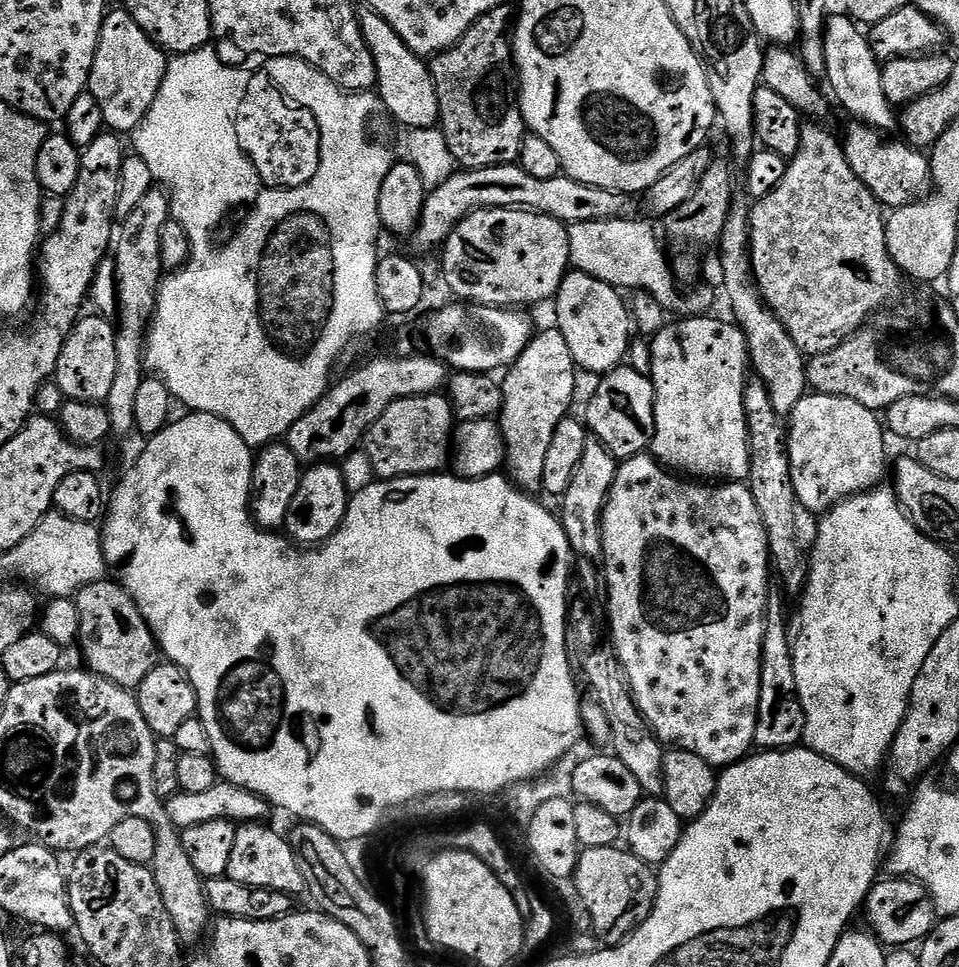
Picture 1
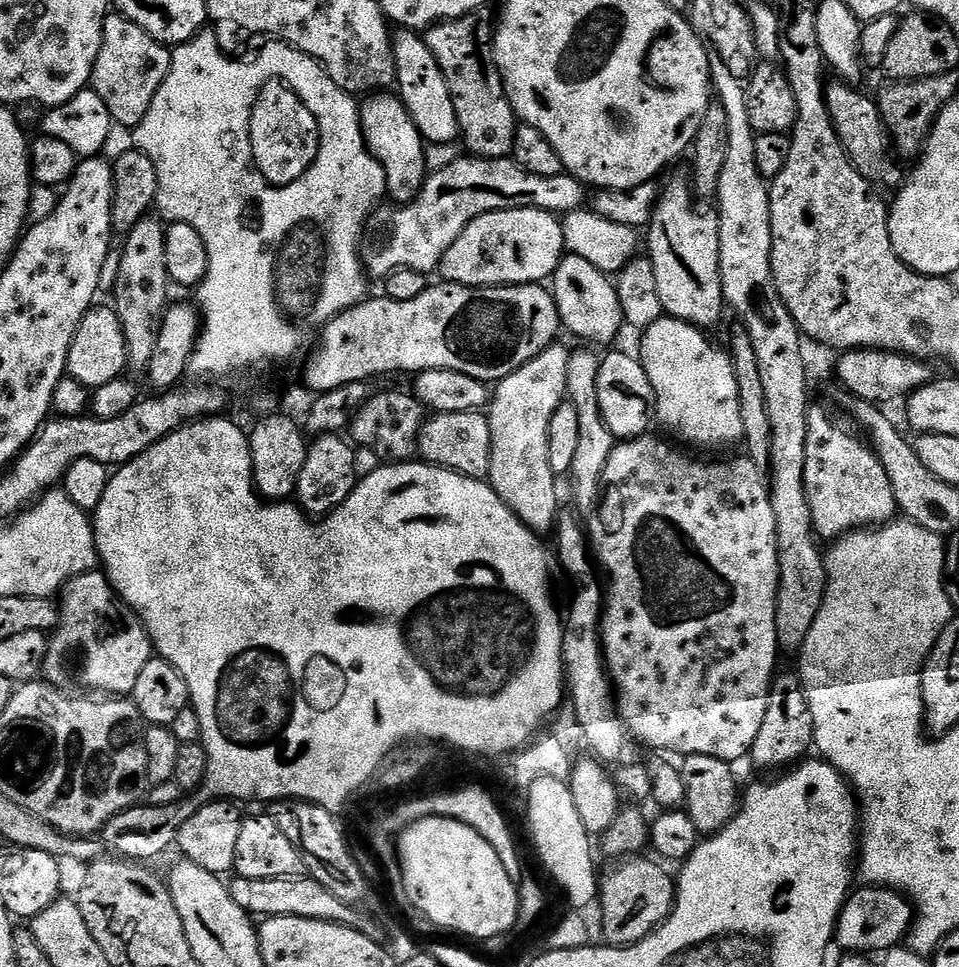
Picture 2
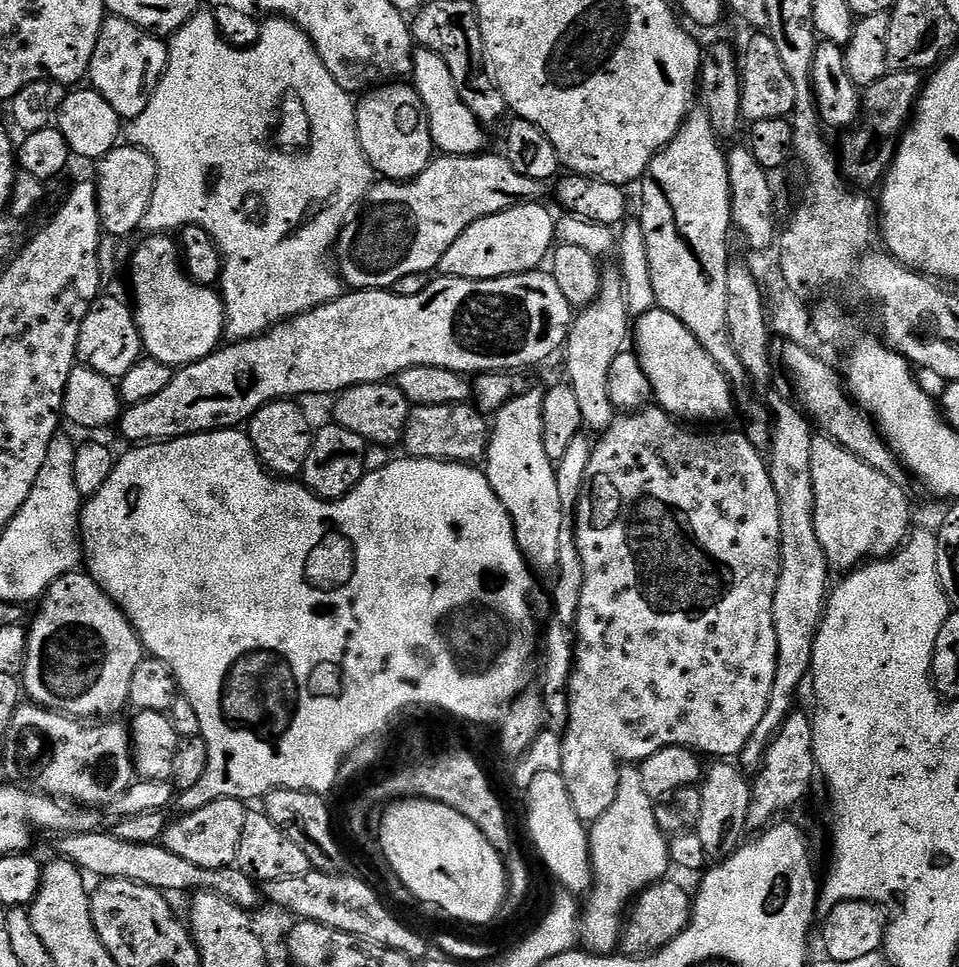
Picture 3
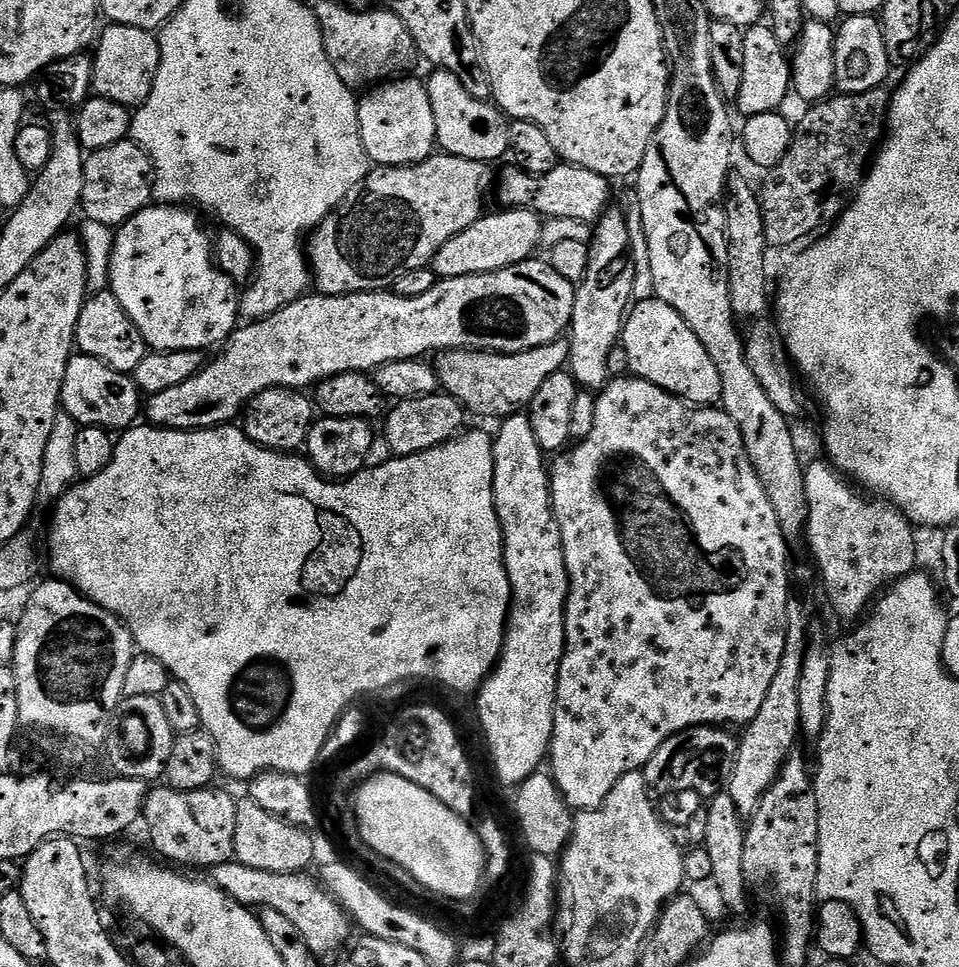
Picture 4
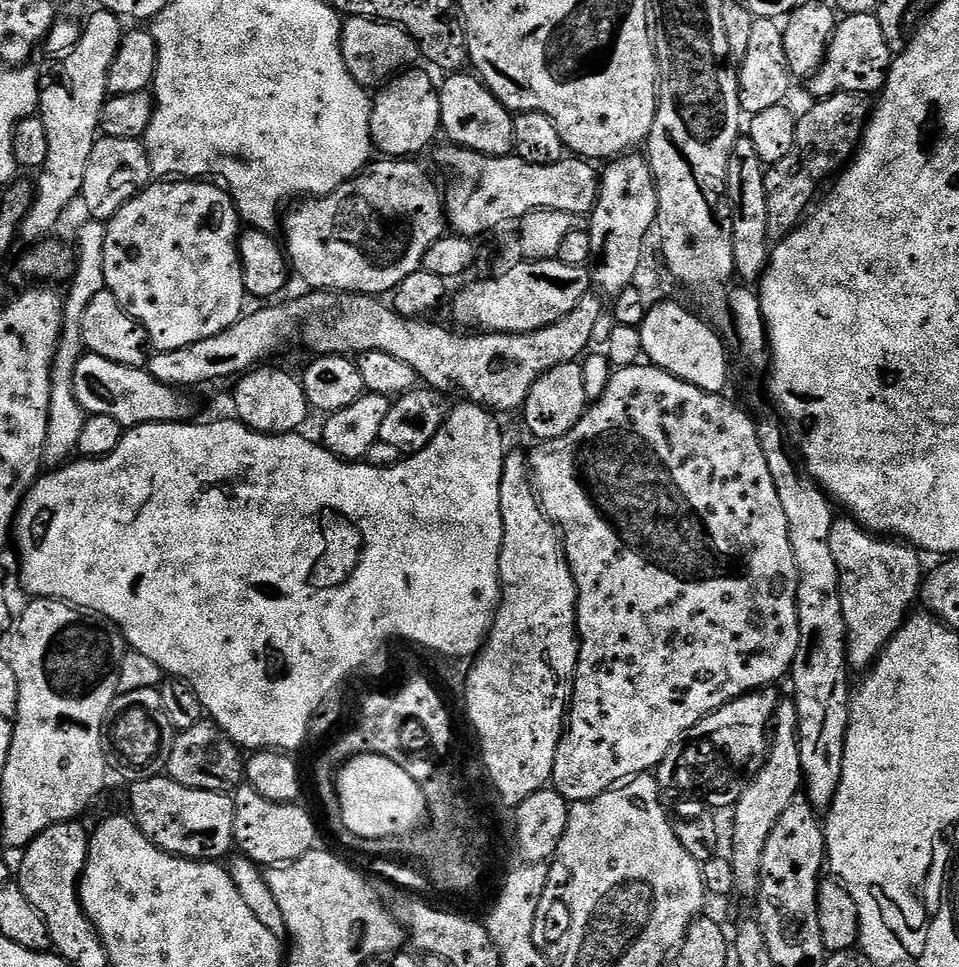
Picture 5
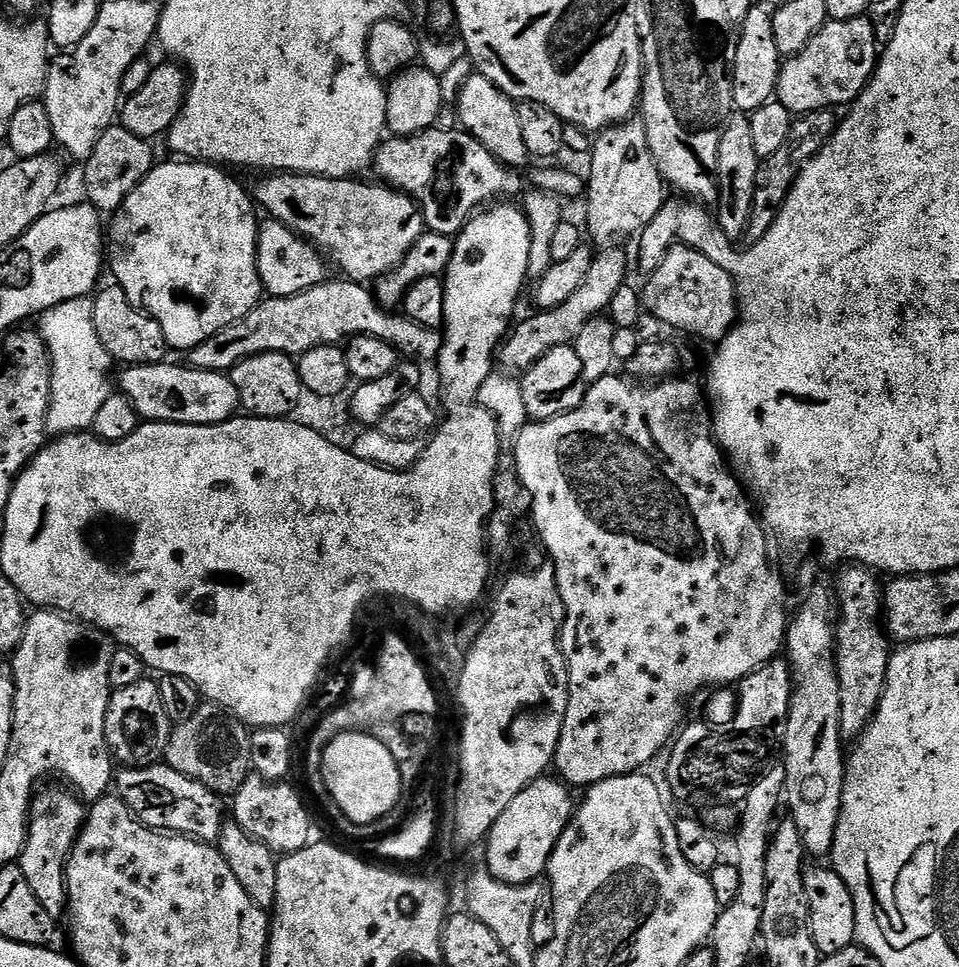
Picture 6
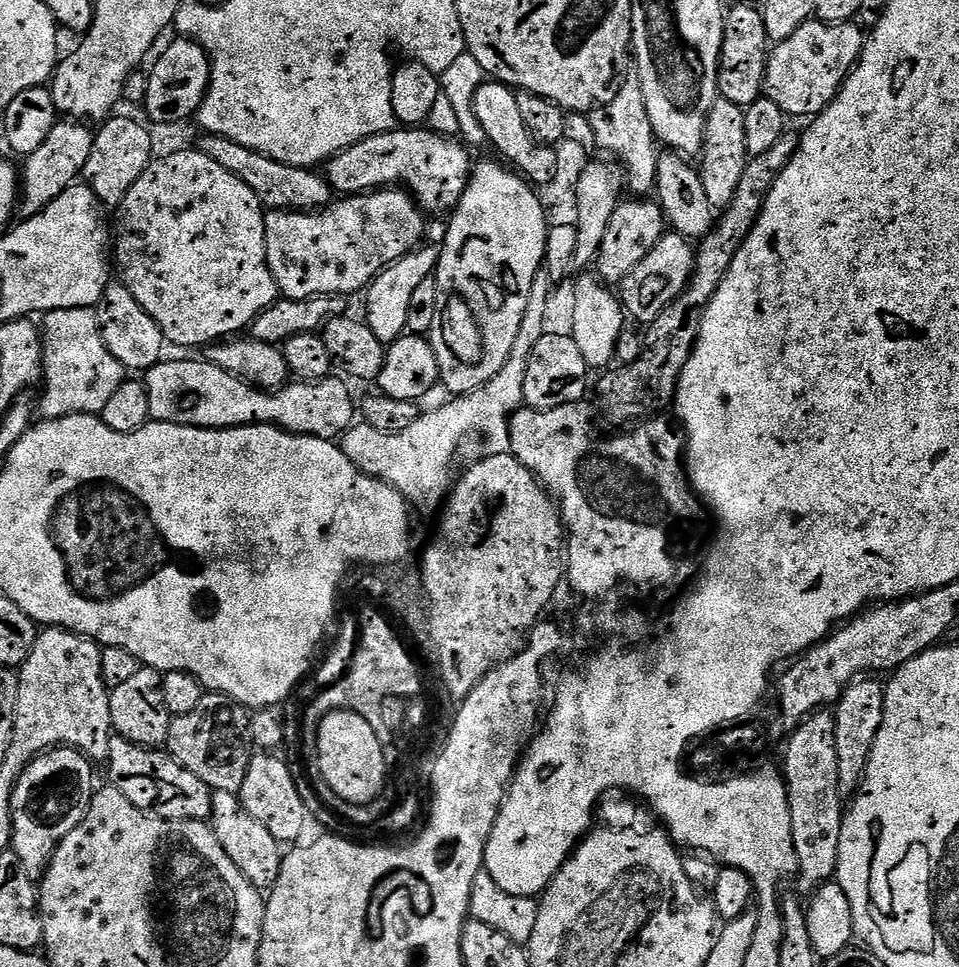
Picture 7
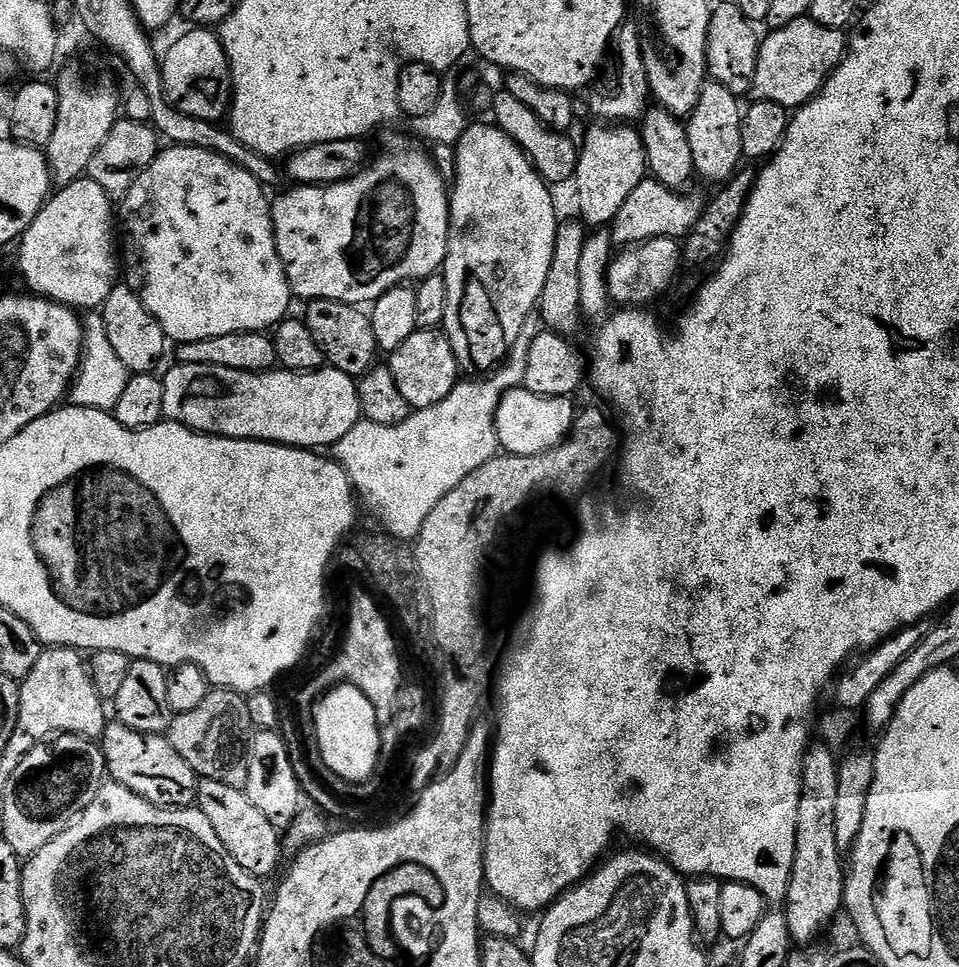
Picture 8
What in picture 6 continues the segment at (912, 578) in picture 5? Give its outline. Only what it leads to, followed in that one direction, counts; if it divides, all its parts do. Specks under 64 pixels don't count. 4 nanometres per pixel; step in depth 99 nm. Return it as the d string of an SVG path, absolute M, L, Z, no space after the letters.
M848 566L843 569L844 572L836 580L836 596L840 599L840 608L838 604L838 623L835 625L834 631L836 633L836 677L838 678L838 702L840 709L838 710L838 722L840 723L840 738L844 742L852 742L859 738L863 732L868 729L869 722L874 718L874 714L880 705L880 699L884 693L886 686L886 674L888 673L888 663L893 654L893 649L888 648L890 645L889 637L886 635L885 625L882 623L882 584L879 580L877 573L863 567L863 566Z

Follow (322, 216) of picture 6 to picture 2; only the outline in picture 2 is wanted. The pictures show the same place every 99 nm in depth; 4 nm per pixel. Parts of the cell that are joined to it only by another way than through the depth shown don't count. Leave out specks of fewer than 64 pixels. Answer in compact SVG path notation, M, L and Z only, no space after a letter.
M467 158L468 160L456 160L445 168L440 168L431 173L425 179L424 188L417 194L416 199L403 206L380 206L368 217L366 225L366 239L362 244L362 263L364 271L369 277L380 276L387 278L395 272L401 272L403 268L409 268L415 272L432 274L444 261L446 250L454 246L454 242L466 230L466 226L474 218L478 218L487 212L505 212L511 208L537 208L543 212L563 214L575 212L585 203L585 185L575 176L561 174L554 178L542 178L538 174L530 174L524 171L515 159L485 160L483 158Z

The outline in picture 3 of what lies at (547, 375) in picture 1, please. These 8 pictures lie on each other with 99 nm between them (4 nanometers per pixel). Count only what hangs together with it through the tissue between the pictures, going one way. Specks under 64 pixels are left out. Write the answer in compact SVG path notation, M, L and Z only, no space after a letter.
M532 388L529 392L521 391L495 413L482 471L488 477L494 494L498 494L498 502L502 502L502 506L506 506L506 514L510 514L512 529L524 559L537 573L551 573L559 566L562 505L558 498L557 465L546 454L544 445L543 405L544 392Z

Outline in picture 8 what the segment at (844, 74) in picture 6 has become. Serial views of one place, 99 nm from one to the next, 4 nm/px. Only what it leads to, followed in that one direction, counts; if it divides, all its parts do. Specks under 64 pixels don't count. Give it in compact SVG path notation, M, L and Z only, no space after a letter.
M811 18L795 20L767 34L760 41L758 74L754 74L750 96L753 101L778 102L789 110L813 100L848 51L849 37L841 29L822 26Z

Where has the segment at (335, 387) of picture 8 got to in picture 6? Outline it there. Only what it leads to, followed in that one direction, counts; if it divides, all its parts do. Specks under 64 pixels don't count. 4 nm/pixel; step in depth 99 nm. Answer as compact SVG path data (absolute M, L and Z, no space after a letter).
M133 364L123 369L119 391L134 406L141 421L157 424L221 424L233 419L240 408L238 390L234 390L231 375L222 372L207 372L180 364Z

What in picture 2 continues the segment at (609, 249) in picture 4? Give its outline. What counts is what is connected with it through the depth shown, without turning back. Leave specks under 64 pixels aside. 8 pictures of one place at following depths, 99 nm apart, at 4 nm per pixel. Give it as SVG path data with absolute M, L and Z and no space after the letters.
M584 348L578 353L574 352L569 357L567 368L567 397L569 403L578 410L579 420L578 447L577 453L574 454L570 478L573 479L575 509L584 516L593 513L598 506L601 476L605 472L606 462L609 461L609 456L616 445L615 436L605 426L605 422L601 418L600 407L598 406L597 378L602 360L599 355L596 356L592 352L595 351Z

